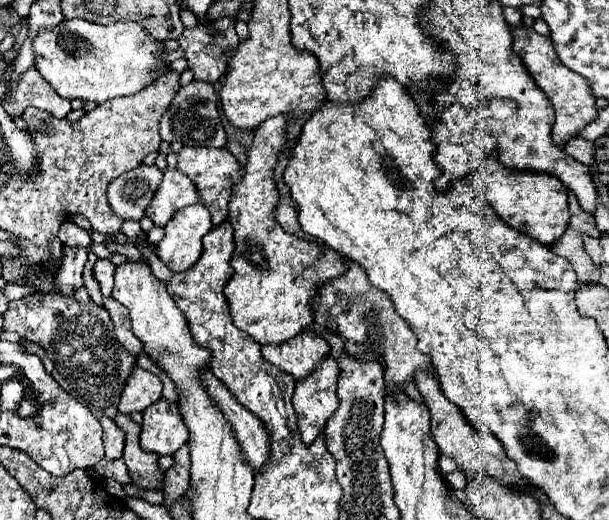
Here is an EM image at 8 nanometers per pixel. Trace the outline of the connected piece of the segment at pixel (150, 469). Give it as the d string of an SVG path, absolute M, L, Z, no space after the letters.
M118 413L114 417L114 423L124 431L126 441L124 441L124 455L122 459L128 465L130 477L136 481L134 485L140 489L162 489L164 473L158 467L158 455L156 453L146 453L138 445L138 435L140 435L140 425L130 419L130 415Z

